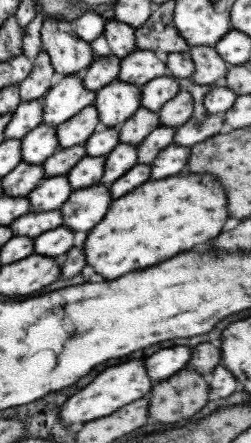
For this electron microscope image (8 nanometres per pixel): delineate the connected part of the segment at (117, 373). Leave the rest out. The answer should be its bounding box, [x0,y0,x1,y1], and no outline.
[59,360,151,426]

